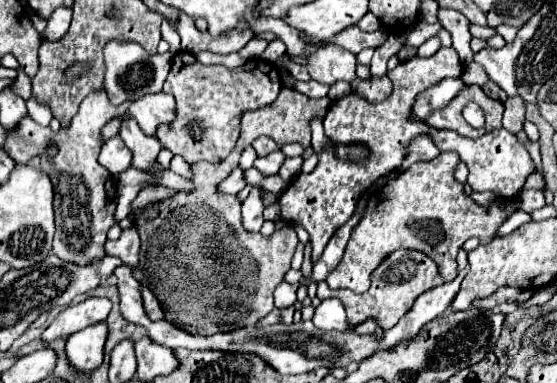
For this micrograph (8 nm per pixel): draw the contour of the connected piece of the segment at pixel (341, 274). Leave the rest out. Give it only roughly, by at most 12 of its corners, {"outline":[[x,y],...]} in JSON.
{"outline":[[457,153],[373,191],[329,287],[365,293],[371,271],[415,249],[453,281],[471,237],[517,209],[465,195]]}

